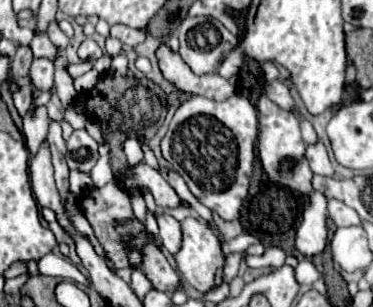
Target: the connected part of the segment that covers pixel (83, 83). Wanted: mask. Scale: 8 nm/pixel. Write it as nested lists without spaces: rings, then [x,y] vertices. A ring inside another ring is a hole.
[[[92,68],[92,70],[88,70],[84,76],[78,76],[76,80],[74,80],[74,88],[76,88],[76,92],[80,94],[80,92],[90,92],[94,86],[96,86],[96,82],[98,82],[98,72],[96,72],[96,68]]]

